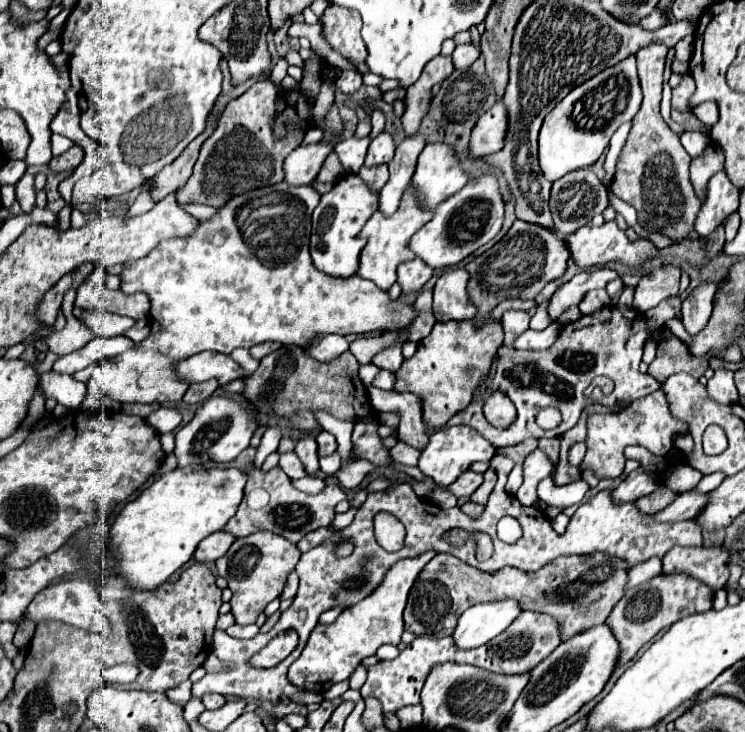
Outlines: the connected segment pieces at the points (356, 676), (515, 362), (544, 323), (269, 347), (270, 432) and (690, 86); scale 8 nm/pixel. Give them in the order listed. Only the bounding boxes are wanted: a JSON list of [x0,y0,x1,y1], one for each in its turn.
[[348,664,366,690],[448,308,660,448],[529,302,552,331],[250,342,280,360],[252,424,282,468],[672,76,694,112]]

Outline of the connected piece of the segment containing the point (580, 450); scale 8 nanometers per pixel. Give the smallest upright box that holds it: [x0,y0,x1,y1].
[570,442,586,466]

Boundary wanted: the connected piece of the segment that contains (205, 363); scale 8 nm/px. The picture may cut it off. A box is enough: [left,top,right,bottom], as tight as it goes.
[178,352,248,386]

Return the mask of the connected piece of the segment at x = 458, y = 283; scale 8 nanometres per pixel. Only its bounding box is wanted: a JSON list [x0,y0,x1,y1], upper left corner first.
[434,268,476,320]

